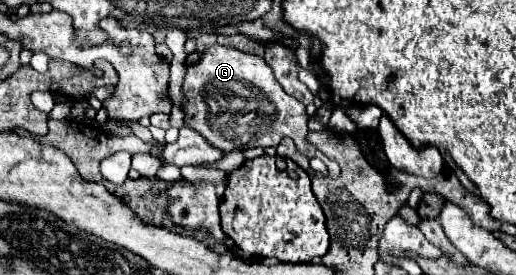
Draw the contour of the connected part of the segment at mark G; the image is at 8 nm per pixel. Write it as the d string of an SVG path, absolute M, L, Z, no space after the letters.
M211 46L197 64L189 66L183 92L187 96L185 124L199 130L213 146L233 152L247 148L277 146L285 136L295 142L307 140L307 112L305 106L285 94L281 84L277 84L273 72L263 58L239 52L235 48Z

